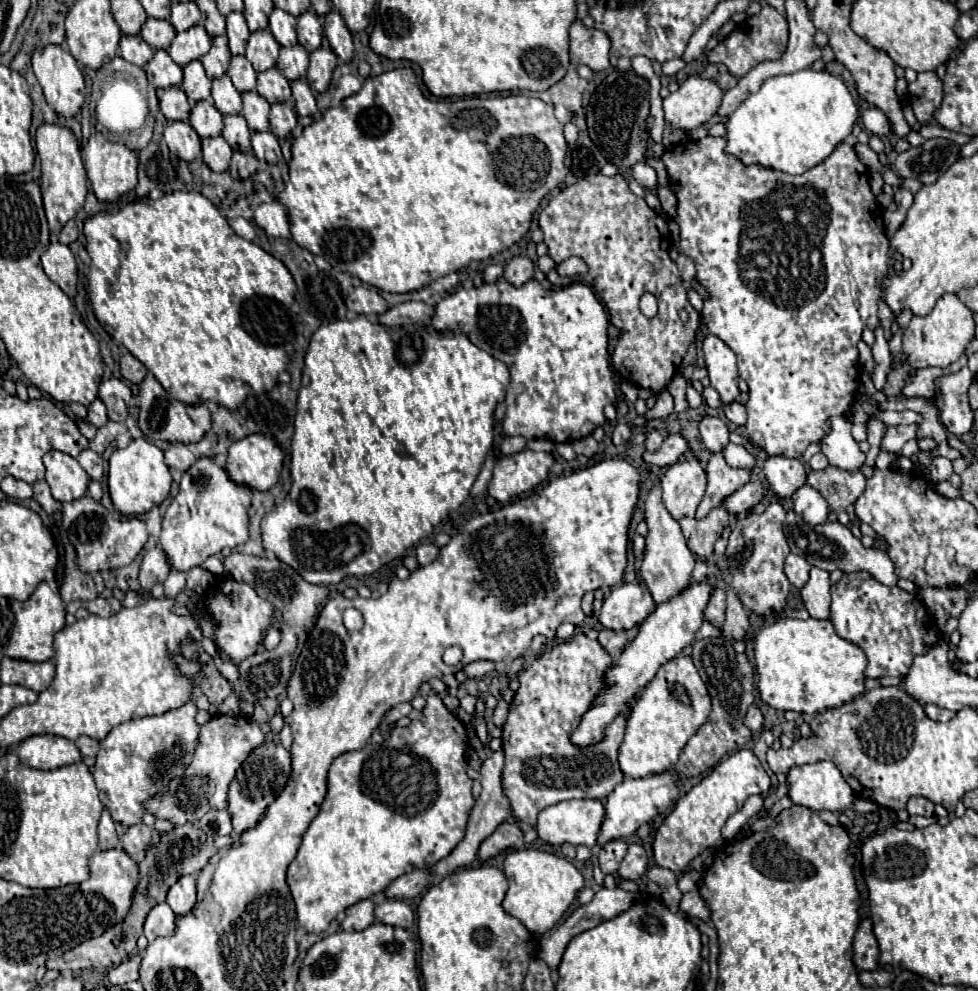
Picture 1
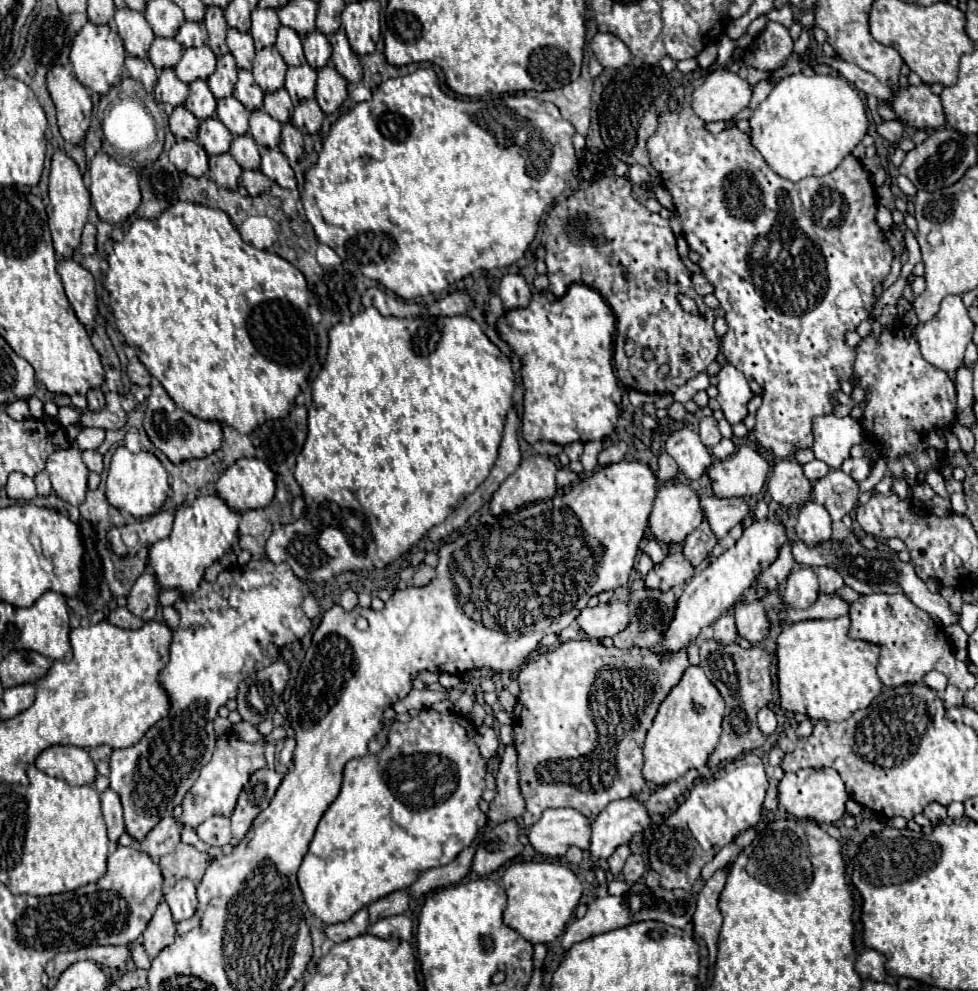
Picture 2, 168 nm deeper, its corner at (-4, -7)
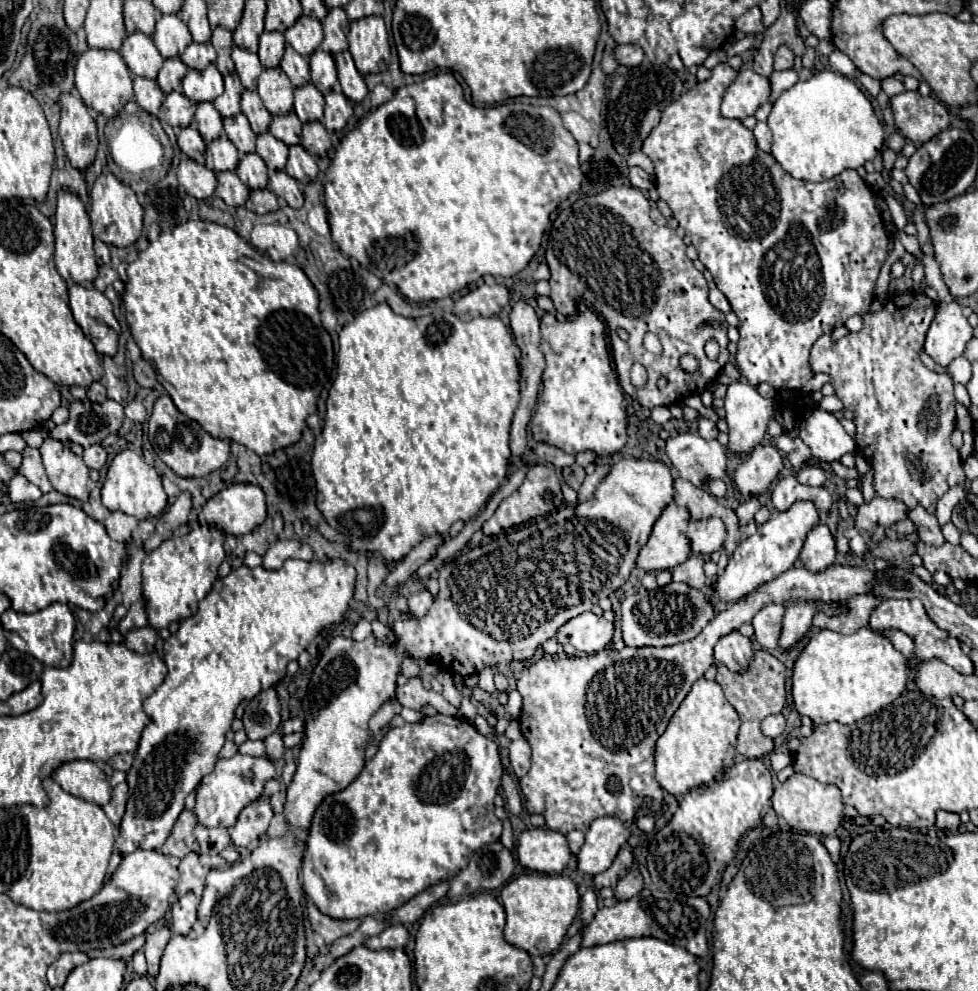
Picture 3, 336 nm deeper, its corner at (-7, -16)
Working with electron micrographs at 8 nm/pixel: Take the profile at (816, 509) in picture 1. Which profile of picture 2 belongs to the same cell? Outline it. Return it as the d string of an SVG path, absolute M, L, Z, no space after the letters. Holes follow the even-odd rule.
M807 501L797 517L795 531L807 545L817 545L831 539L831 517L827 509L815 501Z

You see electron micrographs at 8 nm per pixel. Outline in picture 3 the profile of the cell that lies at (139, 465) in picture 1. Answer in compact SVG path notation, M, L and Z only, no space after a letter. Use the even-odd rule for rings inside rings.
M122 450L116 454L112 464L108 466L106 480L102 484L102 504L108 510L120 510L124 514L136 516L138 520L156 518L166 508L166 492L162 488L160 474L144 462L140 454L134 450Z

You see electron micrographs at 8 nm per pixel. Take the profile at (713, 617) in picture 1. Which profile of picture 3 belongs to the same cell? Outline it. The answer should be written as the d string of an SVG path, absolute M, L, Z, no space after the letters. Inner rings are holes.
M738 630L722 636L714 646L714 658L722 666L726 666L734 674L746 672L750 666L750 660L754 658L752 640L742 636Z

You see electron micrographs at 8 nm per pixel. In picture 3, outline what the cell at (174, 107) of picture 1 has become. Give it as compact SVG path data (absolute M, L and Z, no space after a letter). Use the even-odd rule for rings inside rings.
M182 128L178 134L178 148L192 160L198 160L198 164L204 164L204 152L206 152L206 142L194 128Z

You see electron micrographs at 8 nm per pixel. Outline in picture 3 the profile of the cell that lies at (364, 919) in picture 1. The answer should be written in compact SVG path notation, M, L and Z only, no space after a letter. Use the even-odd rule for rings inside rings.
M312 902L306 908L308 908L308 920L312 924L312 930L318 932L326 940L326 944L332 944L340 936L352 934L360 926L358 918L354 918L354 920L334 920L334 918L322 914Z

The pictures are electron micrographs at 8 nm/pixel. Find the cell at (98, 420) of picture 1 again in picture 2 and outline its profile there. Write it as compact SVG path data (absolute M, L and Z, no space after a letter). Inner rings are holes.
M91 389L87 393L87 403L89 403L89 409L91 411L103 411L105 407L105 397L101 393L101 389Z

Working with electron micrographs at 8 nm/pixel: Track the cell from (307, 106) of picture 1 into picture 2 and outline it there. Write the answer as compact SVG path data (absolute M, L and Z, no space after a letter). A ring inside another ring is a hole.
M301 99L295 107L293 125L297 125L303 133L315 133L321 129L323 117L325 117L325 113L321 111L321 107L315 99Z

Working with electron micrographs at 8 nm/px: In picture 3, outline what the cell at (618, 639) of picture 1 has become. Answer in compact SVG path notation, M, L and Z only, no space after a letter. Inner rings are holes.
M670 582L656 590L638 590L622 602L622 636L626 646L672 646L692 640L714 618L716 610L702 590Z

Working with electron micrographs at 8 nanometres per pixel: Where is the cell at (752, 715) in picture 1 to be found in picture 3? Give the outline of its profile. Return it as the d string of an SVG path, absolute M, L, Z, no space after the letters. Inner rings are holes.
M774 714L774 716L768 716L764 722L762 722L762 732L770 738L776 738L784 732L786 728L786 718L782 714Z

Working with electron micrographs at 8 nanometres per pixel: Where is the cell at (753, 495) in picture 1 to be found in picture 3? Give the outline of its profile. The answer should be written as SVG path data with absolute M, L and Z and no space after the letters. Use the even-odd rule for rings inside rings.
M710 518L710 520L698 520L688 524L688 540L690 548L698 552L700 556L708 556L714 550L720 550L724 544L726 528L722 520Z

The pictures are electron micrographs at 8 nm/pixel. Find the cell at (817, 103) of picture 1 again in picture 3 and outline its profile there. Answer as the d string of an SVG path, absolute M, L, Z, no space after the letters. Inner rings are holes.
M818 70L810 80L782 92L772 106L768 126L774 134L772 156L790 176L808 182L830 180L846 168L856 170L866 162L866 146L884 144L884 126L868 96L852 78L832 70Z

